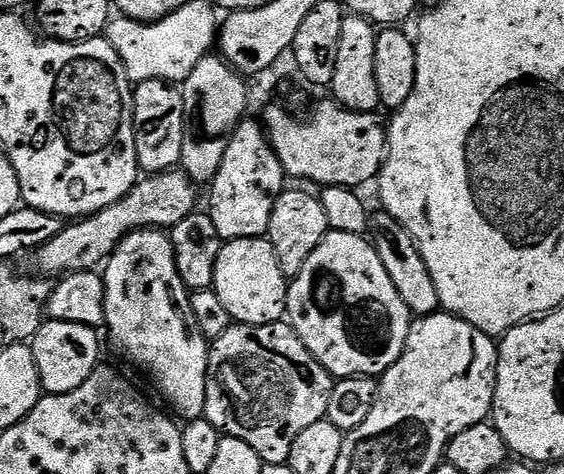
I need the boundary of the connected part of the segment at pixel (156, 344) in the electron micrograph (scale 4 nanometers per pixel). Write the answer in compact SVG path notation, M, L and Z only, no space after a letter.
M152 229L136 230L129 234L105 263L104 281L106 284L104 326L105 329L110 329L111 340L158 385L159 392L166 397L165 405L179 419L193 420L203 417L206 413L206 373L210 363L210 346L208 339L196 324L196 316L192 316L191 291L187 290L180 280L169 233Z

